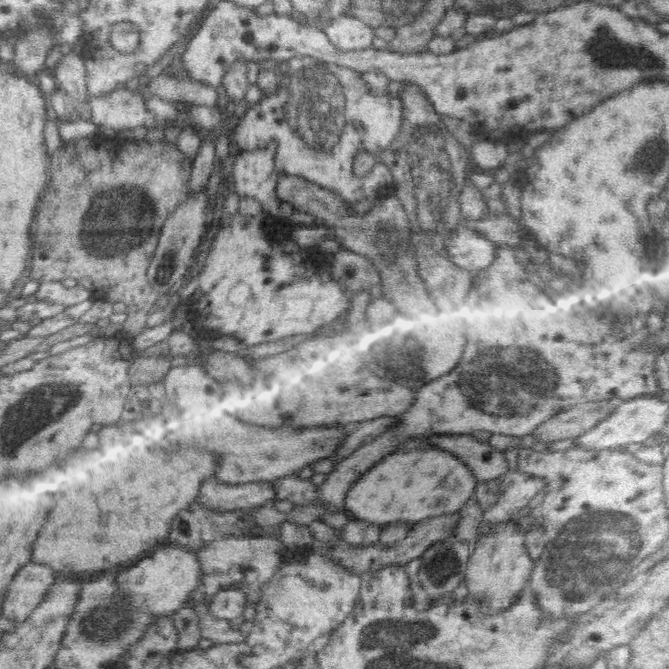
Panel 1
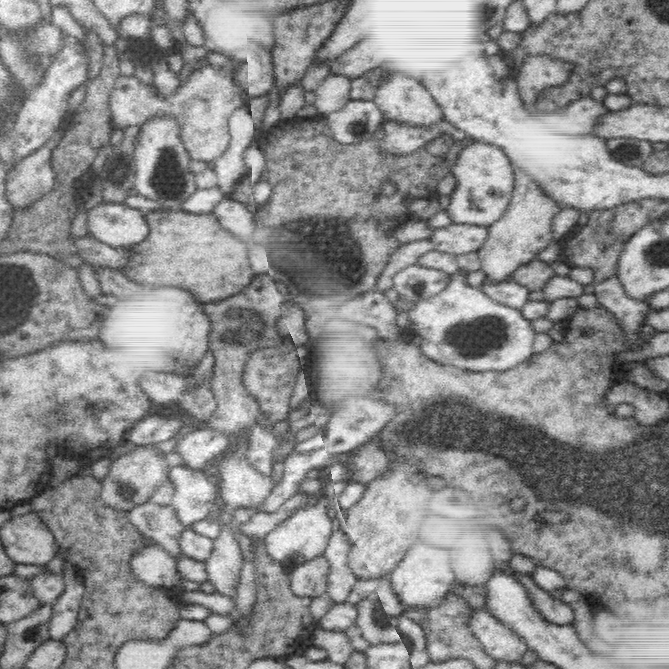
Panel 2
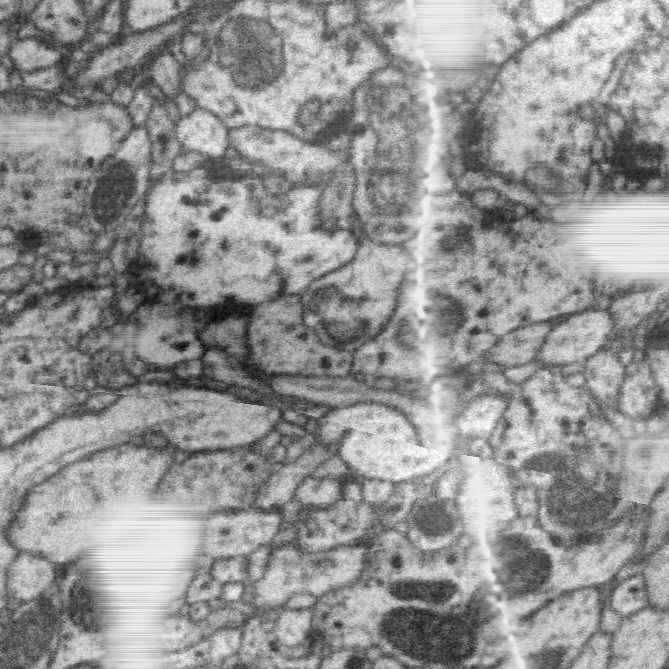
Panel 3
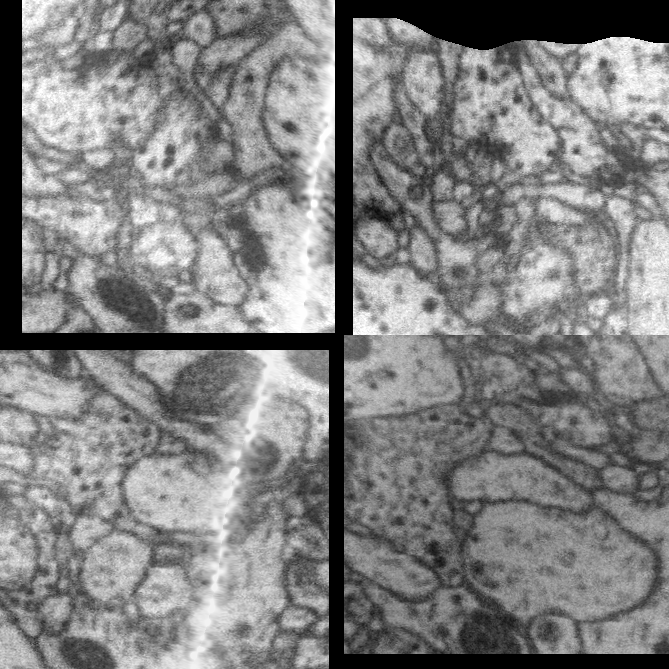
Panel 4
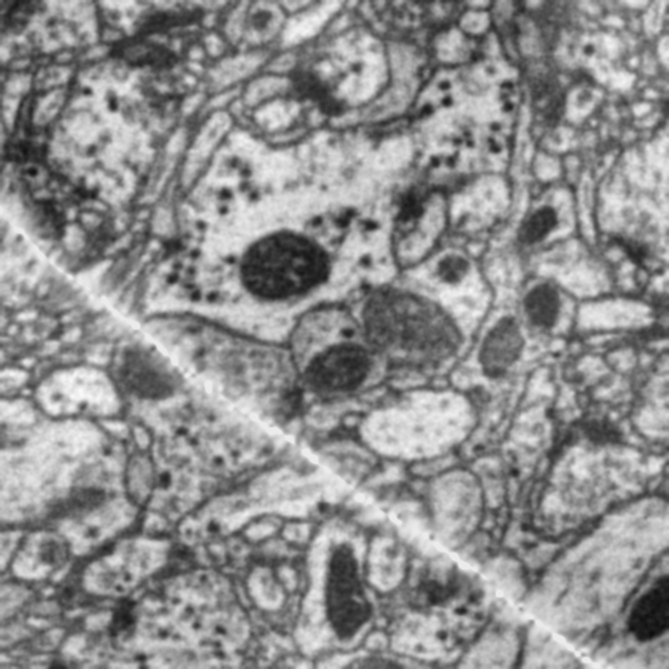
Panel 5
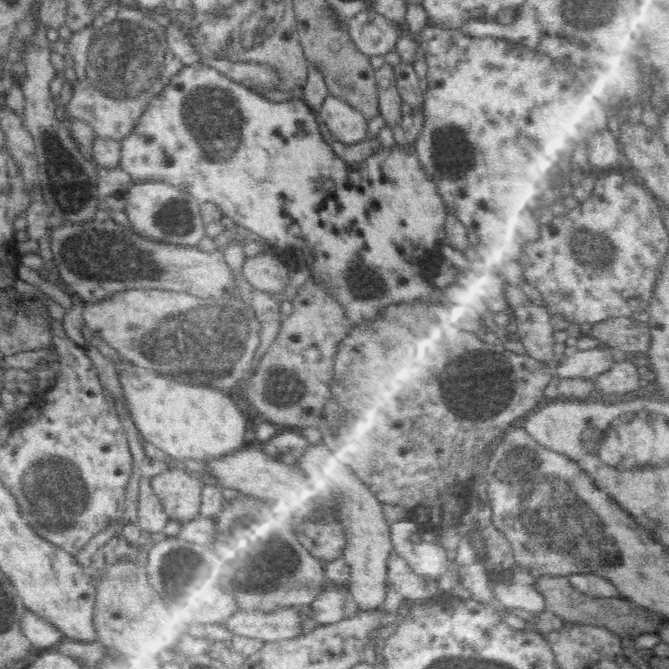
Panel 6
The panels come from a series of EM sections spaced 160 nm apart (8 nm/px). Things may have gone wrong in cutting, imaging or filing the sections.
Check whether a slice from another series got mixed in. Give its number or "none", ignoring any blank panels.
2

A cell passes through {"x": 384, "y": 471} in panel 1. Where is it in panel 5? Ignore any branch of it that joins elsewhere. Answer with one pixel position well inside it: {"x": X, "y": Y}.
{"x": 422, "y": 425}

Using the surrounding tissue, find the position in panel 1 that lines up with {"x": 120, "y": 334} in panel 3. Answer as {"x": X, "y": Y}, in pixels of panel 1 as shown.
{"x": 161, "y": 366}

